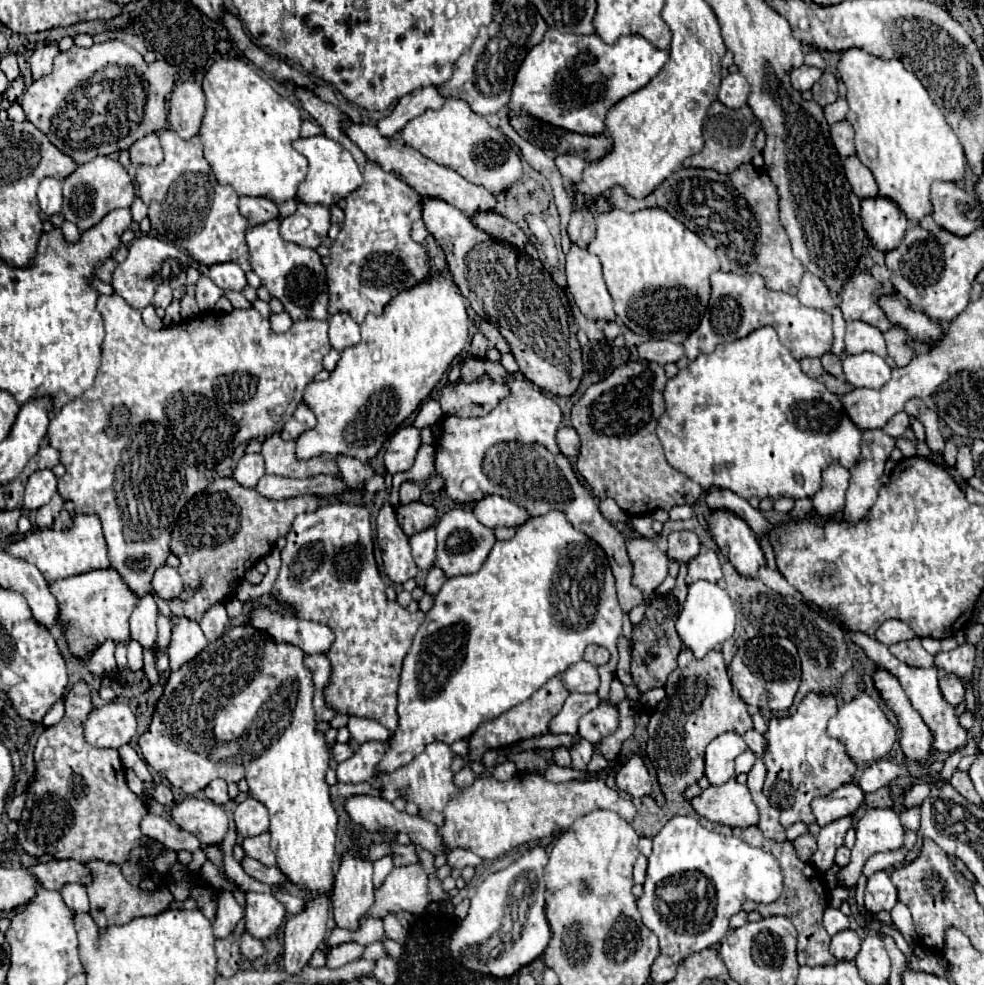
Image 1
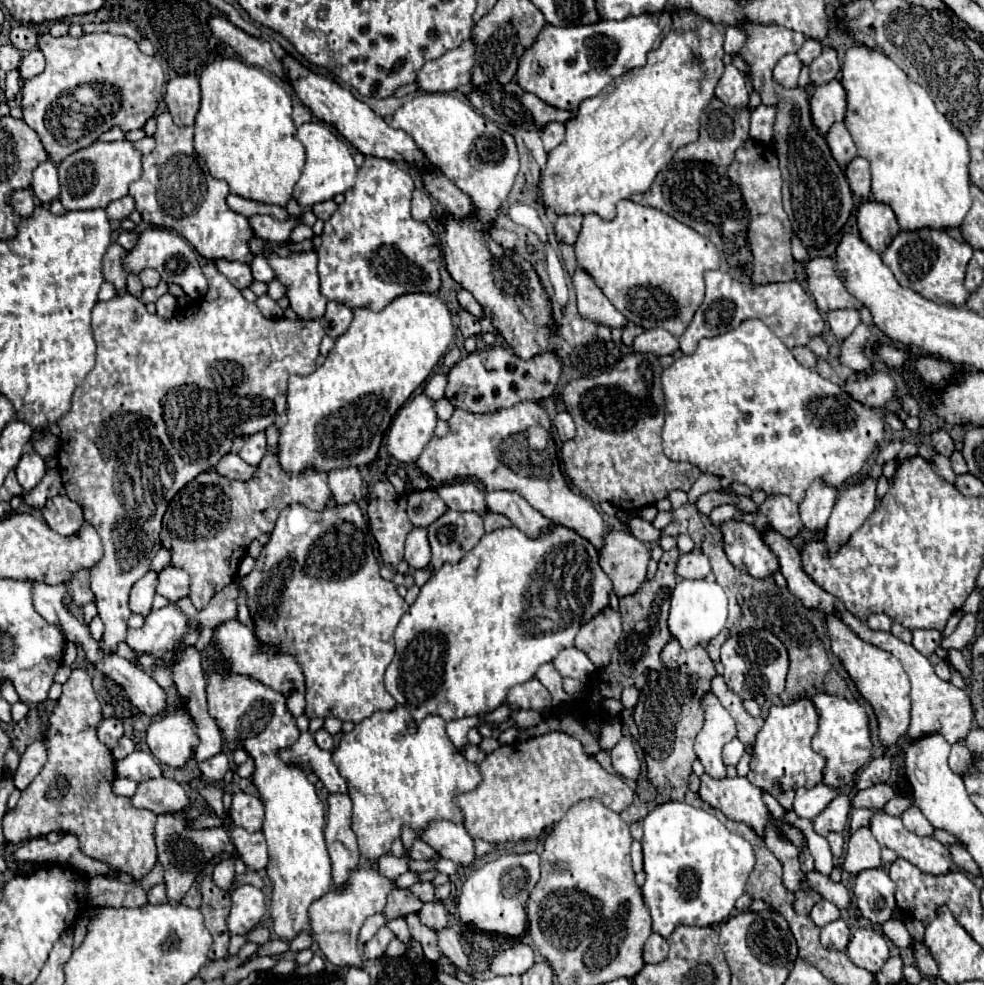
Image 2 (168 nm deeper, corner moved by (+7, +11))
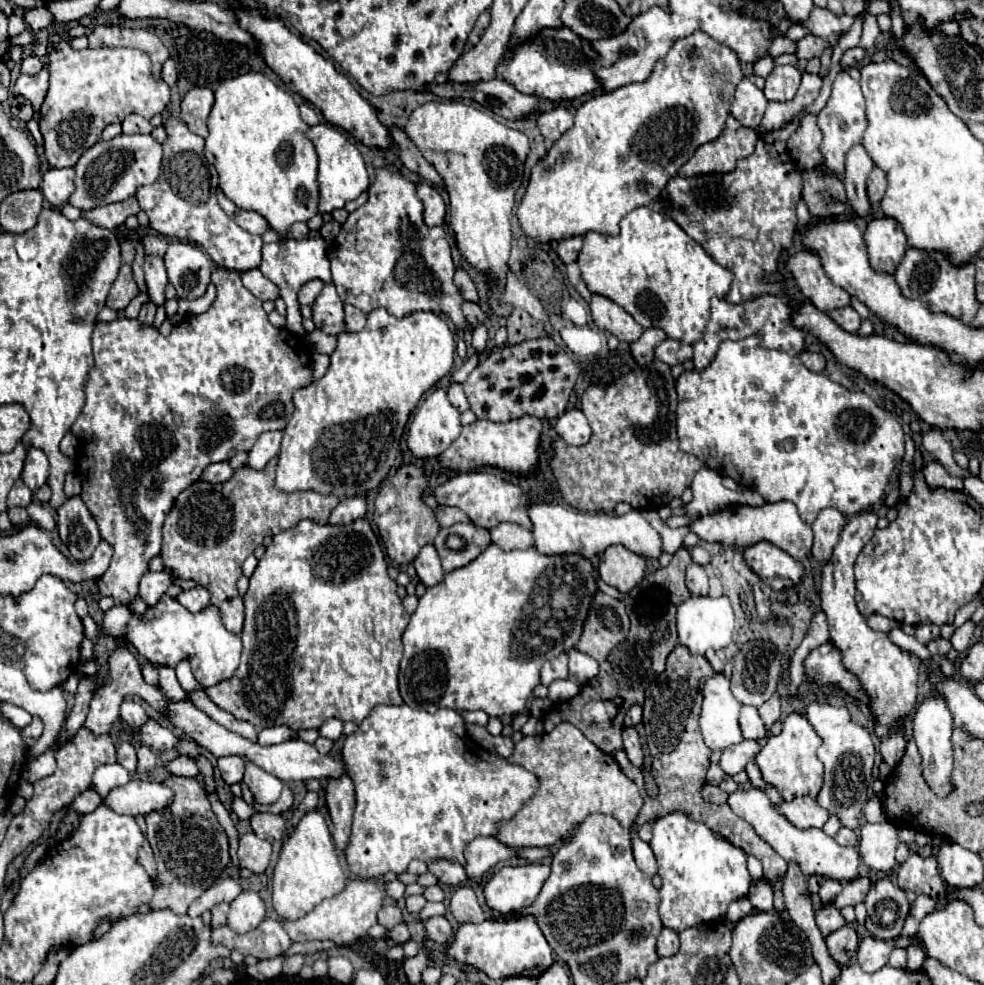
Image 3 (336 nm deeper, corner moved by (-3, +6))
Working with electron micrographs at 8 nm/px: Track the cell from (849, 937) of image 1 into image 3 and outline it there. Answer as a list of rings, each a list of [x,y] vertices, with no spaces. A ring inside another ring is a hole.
[[[846,924],[826,938],[826,946],[828,946],[830,956],[840,966],[846,966],[850,962],[850,958],[854,956],[854,952],[858,950],[858,934],[852,926]]]

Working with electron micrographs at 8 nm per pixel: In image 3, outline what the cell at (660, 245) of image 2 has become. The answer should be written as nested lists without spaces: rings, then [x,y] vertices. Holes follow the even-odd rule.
[[[640,206],[632,210],[628,216],[624,216],[620,222],[618,236],[588,232],[584,236],[578,266],[590,292],[612,298],[644,328],[662,328],[668,334],[668,338],[688,344],[694,344],[702,338],[704,326],[710,318],[710,298],[724,298],[734,278],[734,274],[728,268],[720,266],[700,244],[688,238],[688,234],[676,222],[672,222],[672,218],[664,216],[662,210],[650,210],[648,206]]]

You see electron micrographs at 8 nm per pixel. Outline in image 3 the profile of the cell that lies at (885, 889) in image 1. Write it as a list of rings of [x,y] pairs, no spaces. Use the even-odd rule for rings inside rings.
[[[878,878],[872,884],[864,904],[868,910],[866,918],[868,932],[874,938],[882,940],[898,938],[904,920],[910,912],[910,904],[904,890],[900,890],[890,878]]]

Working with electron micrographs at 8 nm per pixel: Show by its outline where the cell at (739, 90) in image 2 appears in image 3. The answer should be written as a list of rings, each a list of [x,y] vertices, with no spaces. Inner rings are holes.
[[[742,78],[742,82],[736,86],[736,94],[734,94],[734,102],[732,102],[732,116],[748,128],[756,128],[764,116],[766,110],[766,96],[760,88],[756,88],[756,84],[750,78]]]

